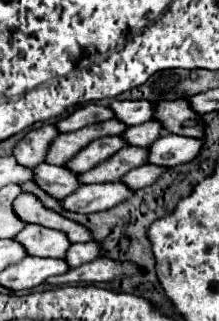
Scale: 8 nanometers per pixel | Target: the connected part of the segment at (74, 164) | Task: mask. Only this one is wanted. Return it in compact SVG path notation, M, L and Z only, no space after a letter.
M118 137L94 139L90 145L80 149L76 153L76 157L72 157L68 163L64 163L64 167L72 173L84 173L84 171L96 167L100 161L104 161L104 157L110 157L112 153L116 153L116 149L122 149L122 147L124 147L124 143Z

